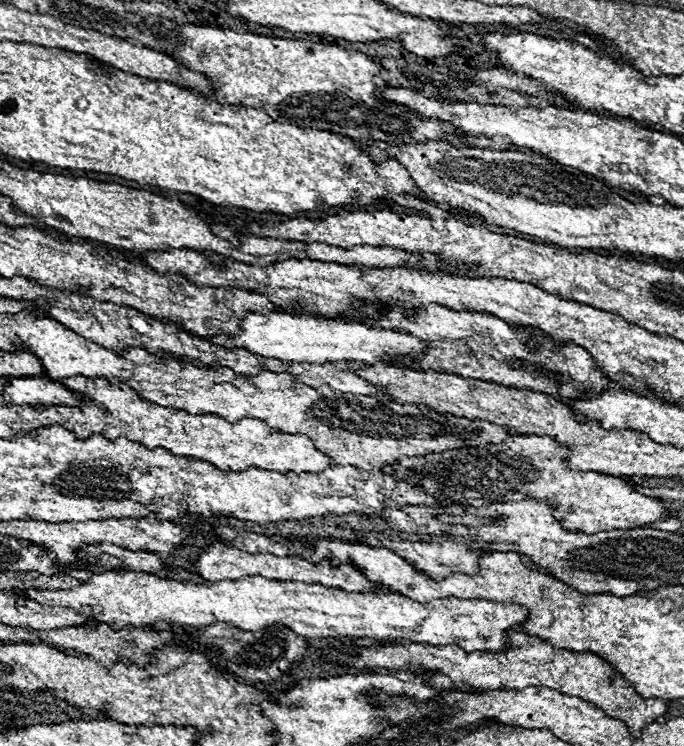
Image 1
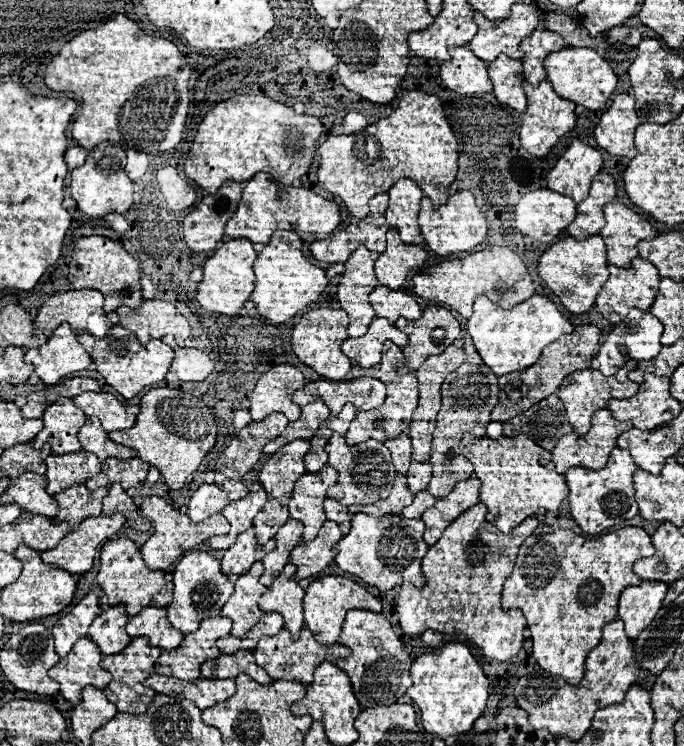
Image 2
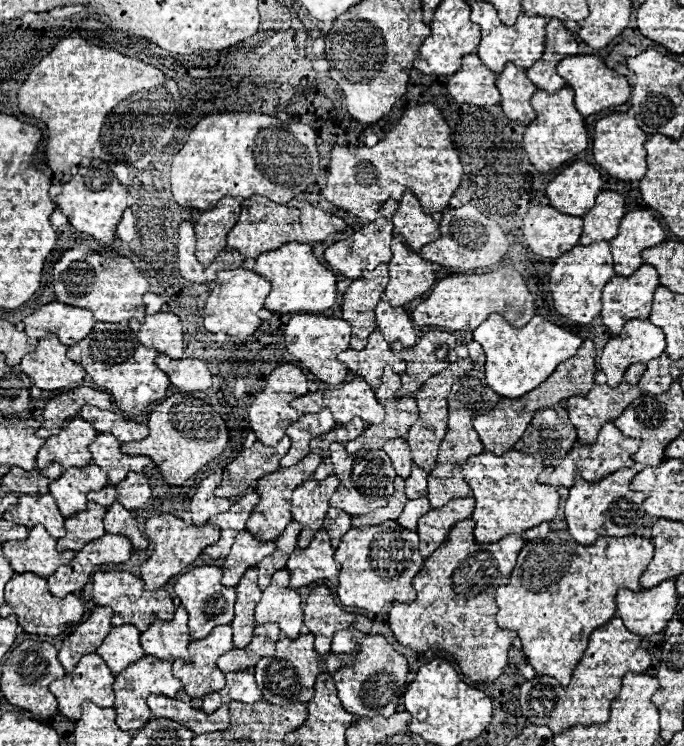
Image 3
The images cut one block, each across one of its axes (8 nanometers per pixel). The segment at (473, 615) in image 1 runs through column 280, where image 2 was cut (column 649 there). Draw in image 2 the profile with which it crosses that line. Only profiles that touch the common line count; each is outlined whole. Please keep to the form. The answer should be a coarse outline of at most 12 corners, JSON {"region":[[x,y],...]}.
{"region":[[666,582],[622,590],[618,616],[634,640],[666,596]]}

